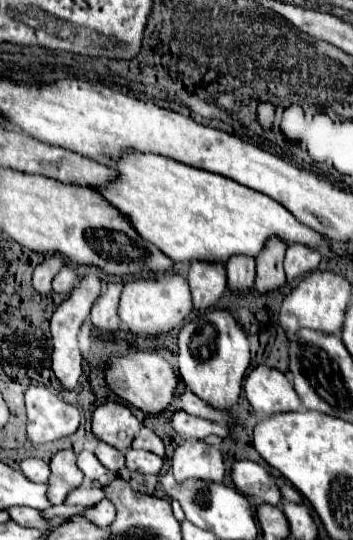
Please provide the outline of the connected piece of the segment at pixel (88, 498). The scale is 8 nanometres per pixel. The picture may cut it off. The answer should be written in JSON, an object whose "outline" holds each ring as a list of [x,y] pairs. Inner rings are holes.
{"outline":[[[80,486],[72,490],[65,501],[71,505],[93,506],[104,498],[105,494],[101,489]]]}

